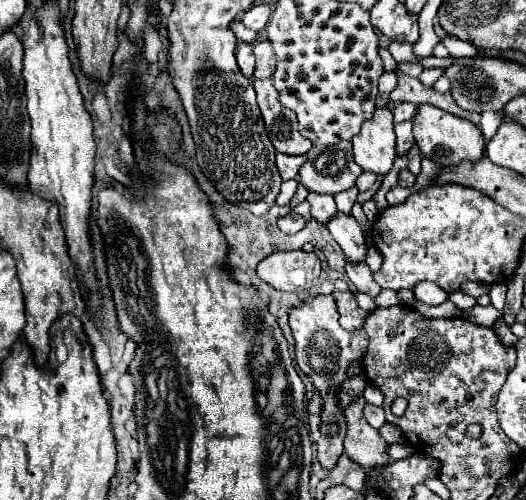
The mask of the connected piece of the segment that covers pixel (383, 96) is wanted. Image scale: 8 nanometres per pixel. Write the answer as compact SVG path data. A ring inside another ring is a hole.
M386 72L382 78L379 78L379 94L378 98L376 98L376 106L378 106L378 108L387 105L388 94L394 90L394 86L396 86L396 72Z

